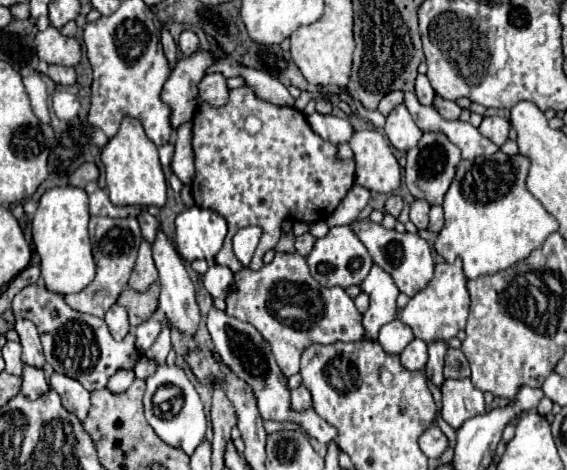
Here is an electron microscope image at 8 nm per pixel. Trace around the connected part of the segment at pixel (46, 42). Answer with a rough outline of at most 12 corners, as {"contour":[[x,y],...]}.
{"contour":[[48,26],[36,34],[38,58],[76,66],[82,50],[74,38]]}

